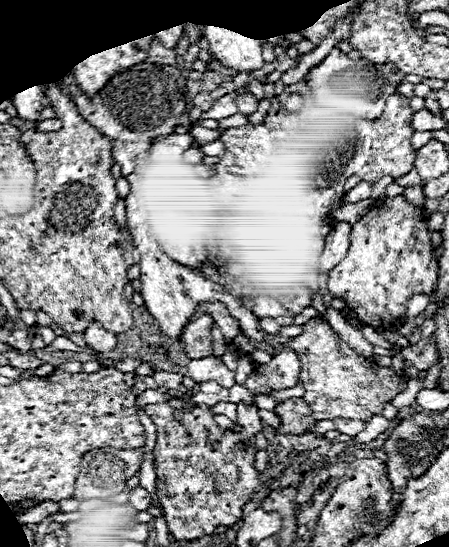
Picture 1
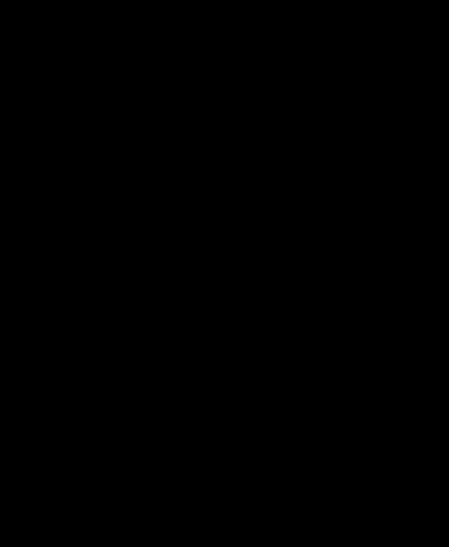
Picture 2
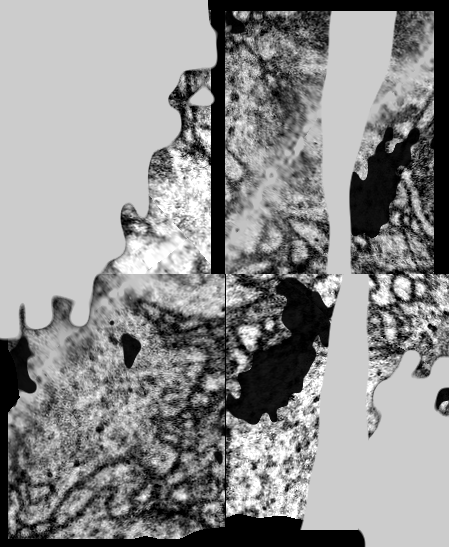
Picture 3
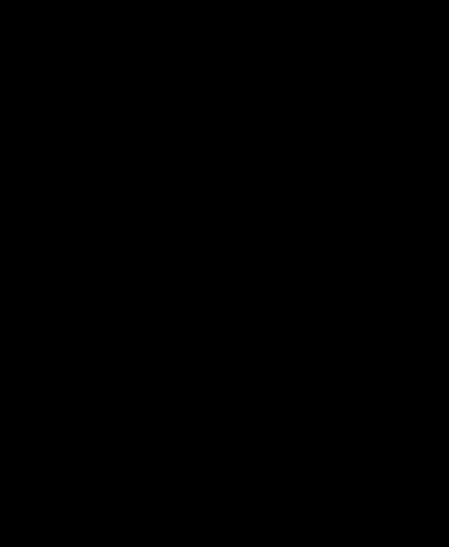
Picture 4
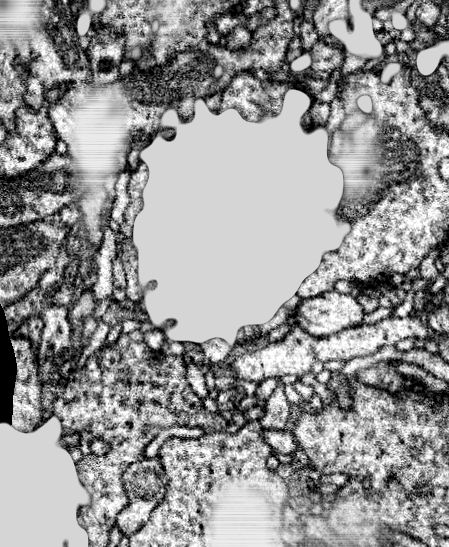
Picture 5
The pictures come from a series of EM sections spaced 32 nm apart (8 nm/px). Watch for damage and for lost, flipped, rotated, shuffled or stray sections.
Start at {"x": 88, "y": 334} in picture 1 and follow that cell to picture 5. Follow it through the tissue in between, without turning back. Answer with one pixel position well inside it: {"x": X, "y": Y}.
{"x": 282, "y": 442}

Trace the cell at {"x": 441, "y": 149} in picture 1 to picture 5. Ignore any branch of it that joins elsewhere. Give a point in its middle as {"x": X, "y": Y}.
{"x": 322, "y": 58}

